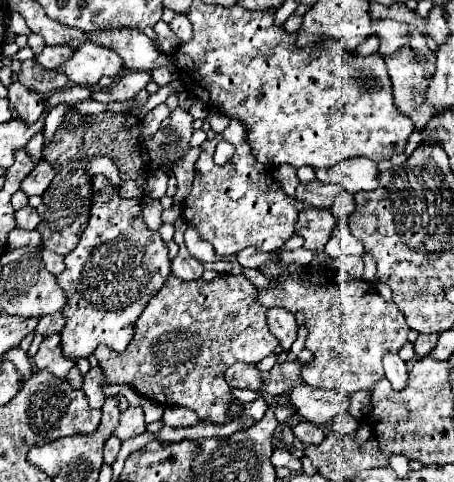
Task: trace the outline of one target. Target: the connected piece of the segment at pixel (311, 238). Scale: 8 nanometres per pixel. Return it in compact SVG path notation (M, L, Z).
M308 207L300 211L298 221L294 225L294 233L304 239L304 249L314 249L322 251L324 245L328 243L330 235L334 229L334 217L328 209L318 209L318 207Z

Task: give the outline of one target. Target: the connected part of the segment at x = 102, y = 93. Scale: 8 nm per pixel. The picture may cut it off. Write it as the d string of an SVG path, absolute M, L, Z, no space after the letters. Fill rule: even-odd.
M132 71L132 73L126 73L124 77L118 77L118 79L112 83L112 87L92 91L92 99L94 99L94 101L100 101L100 103L128 101L128 99L132 99L138 91L142 91L148 81L150 81L150 73L146 73L146 71Z

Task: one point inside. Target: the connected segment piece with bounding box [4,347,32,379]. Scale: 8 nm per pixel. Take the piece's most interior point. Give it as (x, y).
(19, 358)

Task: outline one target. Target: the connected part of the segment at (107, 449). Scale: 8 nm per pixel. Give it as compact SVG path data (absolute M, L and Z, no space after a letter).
M114 435L106 441L106 445L104 445L104 461L106 461L108 465L114 463L116 455L118 455L118 451L120 451L120 445L122 445L122 441L120 441L118 437L114 437Z

